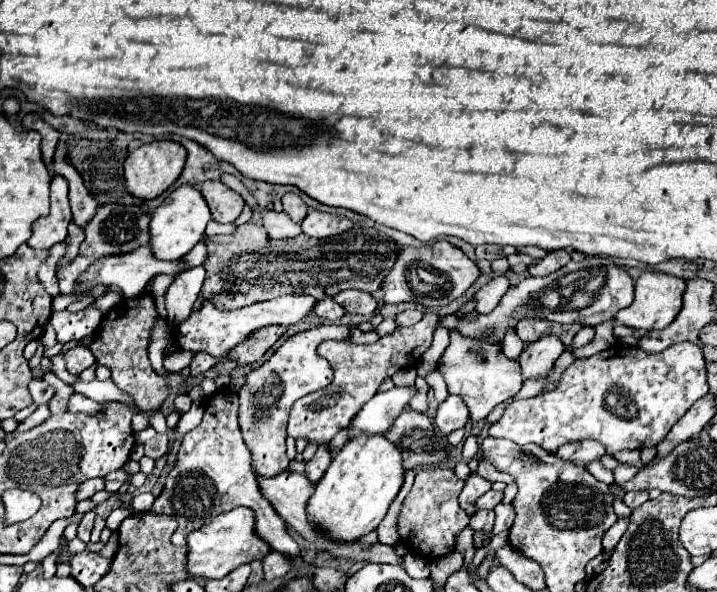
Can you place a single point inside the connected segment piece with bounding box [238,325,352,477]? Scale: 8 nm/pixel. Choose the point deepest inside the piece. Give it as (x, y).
(295, 370)

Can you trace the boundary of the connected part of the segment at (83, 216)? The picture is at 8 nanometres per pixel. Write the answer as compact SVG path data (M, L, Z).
M62 143L56 149L56 157L52 163L52 171L56 175L62 175L68 185L70 185L70 207L72 207L72 221L78 227L86 227L90 219L94 219L98 203L96 199L86 191L82 177L78 175L78 171L72 165L66 165L66 161L62 161L62 149L66 149Z

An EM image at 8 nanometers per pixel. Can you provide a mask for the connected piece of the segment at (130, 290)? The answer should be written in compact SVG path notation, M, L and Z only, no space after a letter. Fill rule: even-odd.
M138 247L130 253L120 253L120 255L108 255L108 257L102 257L98 259L94 265L90 265L80 277L78 277L78 285L76 291L72 291L72 295L78 295L78 293L88 293L90 289L94 289L96 285L114 285L114 287L120 287L122 289L122 295L124 297L136 297L138 293L142 293L142 289L146 287L146 283L156 275L156 273L170 273L174 275L178 269L182 267L180 261L158 261L152 253L150 253L150 247Z

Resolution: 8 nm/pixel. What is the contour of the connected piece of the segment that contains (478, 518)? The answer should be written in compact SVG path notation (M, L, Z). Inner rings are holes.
M476 511L474 517L470 517L470 527L474 531L482 531L484 535L490 535L494 527L494 511Z

